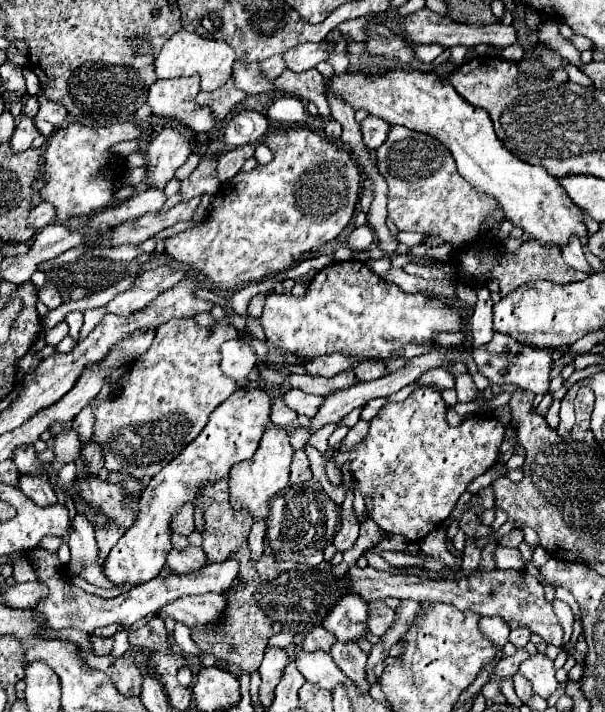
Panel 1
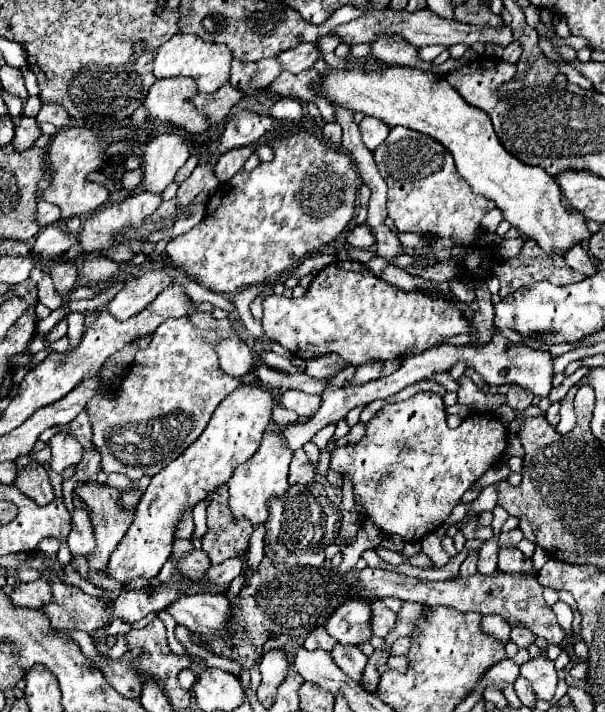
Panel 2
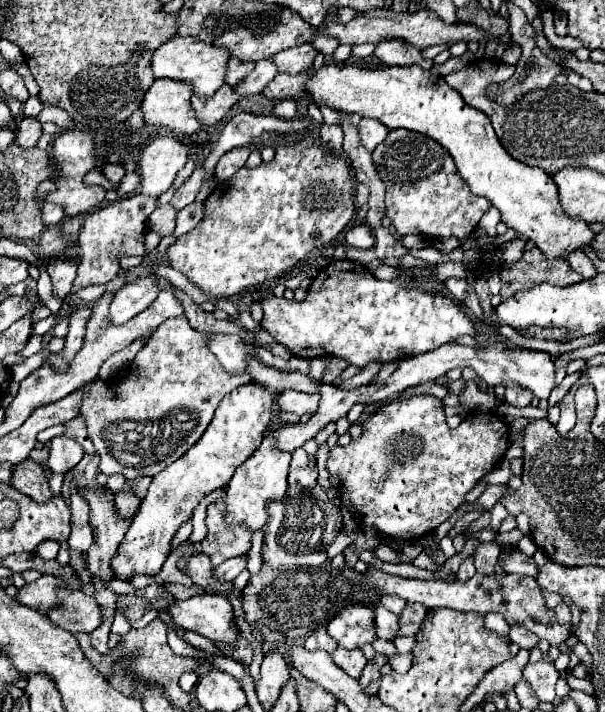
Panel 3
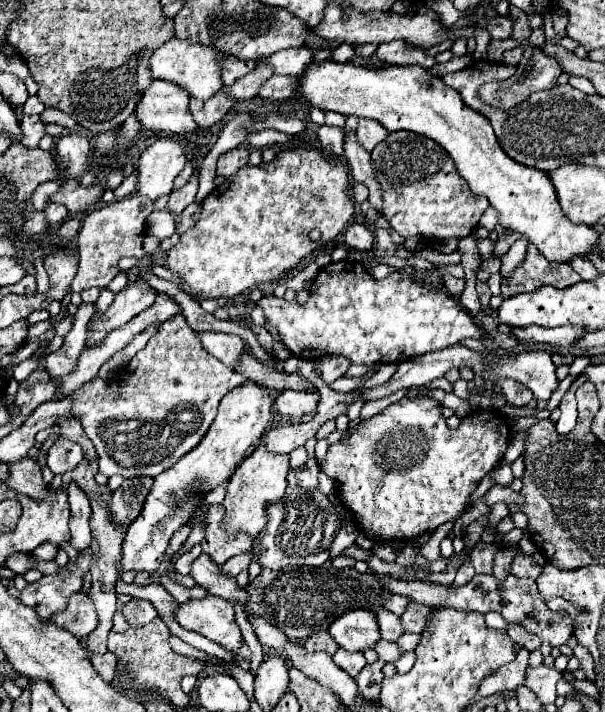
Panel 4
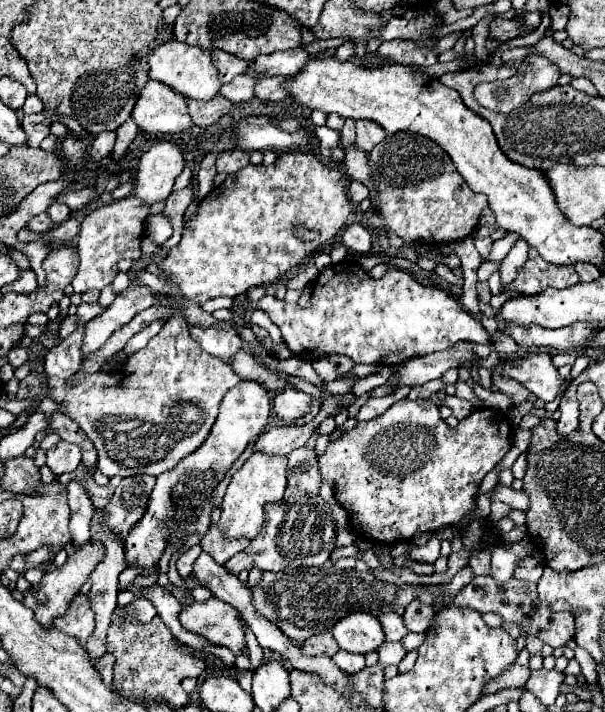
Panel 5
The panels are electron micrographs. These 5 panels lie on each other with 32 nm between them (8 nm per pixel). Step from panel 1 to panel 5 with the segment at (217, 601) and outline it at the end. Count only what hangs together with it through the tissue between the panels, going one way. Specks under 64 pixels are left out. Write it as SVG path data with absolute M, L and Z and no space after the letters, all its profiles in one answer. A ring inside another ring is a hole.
M216 596L204 602L192 602L182 606L180 624L196 634L202 634L214 644L230 648L234 654L240 654L246 646L244 628L238 620L238 610L224 600L216 600Z

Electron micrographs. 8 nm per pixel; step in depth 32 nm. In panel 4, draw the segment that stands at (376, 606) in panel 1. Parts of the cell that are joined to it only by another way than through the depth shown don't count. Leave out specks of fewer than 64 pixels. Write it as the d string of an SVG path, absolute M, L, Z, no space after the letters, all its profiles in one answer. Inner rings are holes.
M380 608L378 614L376 614L376 620L378 620L378 626L380 626L380 636L384 640L398 640L404 632L402 632L402 626L400 626L400 618L392 612L388 612L386 608Z

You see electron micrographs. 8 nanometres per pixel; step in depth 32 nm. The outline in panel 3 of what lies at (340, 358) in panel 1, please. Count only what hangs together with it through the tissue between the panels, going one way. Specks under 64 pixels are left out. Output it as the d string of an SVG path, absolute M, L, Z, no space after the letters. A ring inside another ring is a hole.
M320 357L311 359L309 375L316 380L321 380L324 375L325 366L328 360L329 357Z

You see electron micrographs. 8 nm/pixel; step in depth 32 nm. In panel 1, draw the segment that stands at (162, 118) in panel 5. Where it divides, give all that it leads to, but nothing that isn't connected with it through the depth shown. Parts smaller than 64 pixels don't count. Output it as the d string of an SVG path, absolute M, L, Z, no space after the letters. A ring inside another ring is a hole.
M200 76L192 78L168 78L168 80L156 80L148 92L148 104L152 106L152 112L156 116L166 118L178 118L186 126L190 126L194 132L208 132L214 128L216 118L212 116L210 108L196 104L196 94L200 92Z

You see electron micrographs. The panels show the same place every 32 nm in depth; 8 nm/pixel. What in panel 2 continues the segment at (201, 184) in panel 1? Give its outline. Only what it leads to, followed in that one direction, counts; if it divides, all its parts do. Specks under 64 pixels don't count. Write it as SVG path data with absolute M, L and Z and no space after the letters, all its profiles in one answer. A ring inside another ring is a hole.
M202 162L194 168L194 172L180 184L178 188L178 204L180 206L188 206L200 192L216 192L216 188L220 186L216 174L214 174L214 166L208 162Z

